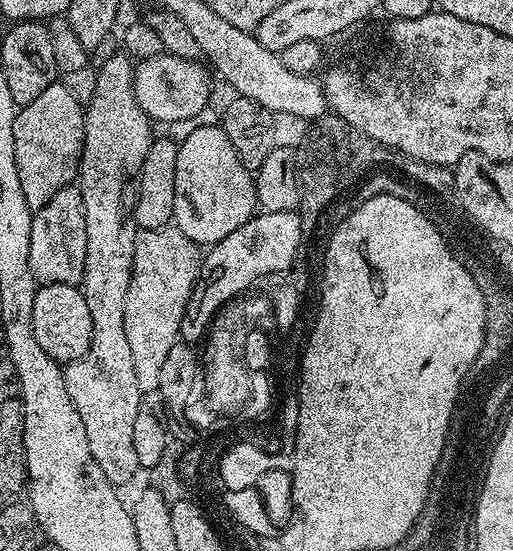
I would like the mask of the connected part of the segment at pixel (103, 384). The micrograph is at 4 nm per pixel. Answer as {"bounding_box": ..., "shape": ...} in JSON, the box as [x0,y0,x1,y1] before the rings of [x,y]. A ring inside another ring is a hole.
{"bounding_box":[63,54,153,485],"shape":[[[118,54],[98,64],[95,72],[97,85],[93,89],[91,102],[86,104],[83,117],[83,152],[77,176],[85,217],[85,273],[81,290],[85,305],[89,305],[89,317],[93,320],[93,337],[87,352],[77,361],[63,367],[63,380],[69,401],[73,401],[81,417],[81,425],[85,425],[85,441],[89,441],[89,453],[93,453],[93,461],[101,465],[101,473],[105,473],[110,483],[122,485],[141,471],[136,450],[133,449],[133,425],[141,410],[141,392],[137,385],[137,373],[133,373],[133,353],[129,350],[129,340],[125,338],[125,297],[131,280],[131,262],[137,234],[135,196],[141,165],[145,161],[145,153],[149,153],[153,138],[153,123],[141,105],[137,105],[132,60],[126,54]]]}

